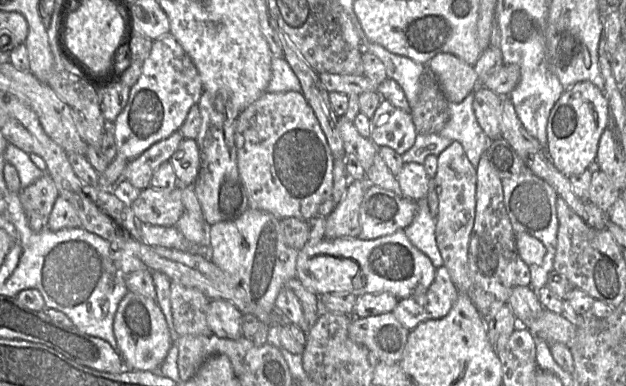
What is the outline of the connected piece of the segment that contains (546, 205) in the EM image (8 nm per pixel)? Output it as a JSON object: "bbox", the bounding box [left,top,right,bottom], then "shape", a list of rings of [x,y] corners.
{"bbox":[502,169,558,292],"shape":[[[526,169],[518,176],[502,179],[504,204],[515,234],[527,233],[540,240],[546,248],[546,254],[540,265],[531,265],[531,288],[537,292],[546,285],[548,274],[553,269],[556,253],[558,218],[556,202],[558,194],[555,189],[543,179]]]}

